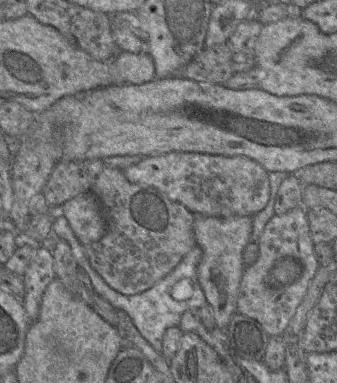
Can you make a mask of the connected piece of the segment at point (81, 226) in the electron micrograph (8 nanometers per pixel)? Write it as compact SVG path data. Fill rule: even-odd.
M92 191L84 192L62 206L64 215L78 241L90 244L99 241L106 231L101 205Z

